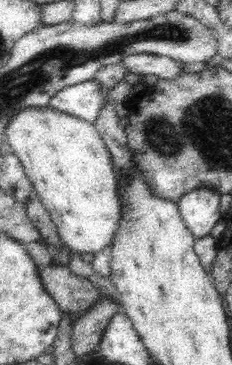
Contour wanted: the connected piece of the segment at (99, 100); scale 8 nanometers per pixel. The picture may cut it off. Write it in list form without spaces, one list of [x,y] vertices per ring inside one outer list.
[[[89,80],[63,88],[51,98],[49,106],[94,124],[99,111],[110,103],[110,99],[110,91],[104,89],[98,81]]]

